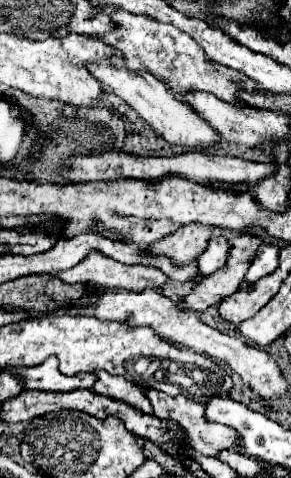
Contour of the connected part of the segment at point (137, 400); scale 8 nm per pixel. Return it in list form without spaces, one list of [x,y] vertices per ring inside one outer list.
[[[104,370],[96,372],[96,376],[98,376],[98,380],[92,386],[92,390],[96,394],[102,394],[106,398],[116,398],[116,400],[120,400],[120,402],[124,402],[144,414],[152,414],[150,400],[146,398],[144,390],[140,390],[136,384],[128,382],[124,376],[112,376]]]

